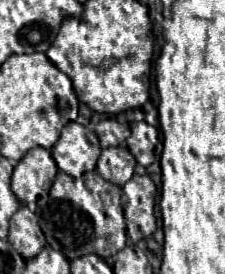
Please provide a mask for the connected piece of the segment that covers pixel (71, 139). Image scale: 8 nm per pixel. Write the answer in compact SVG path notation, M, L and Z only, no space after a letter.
M68 122L50 154L64 174L80 178L84 172L94 170L101 150L92 130L78 122Z

